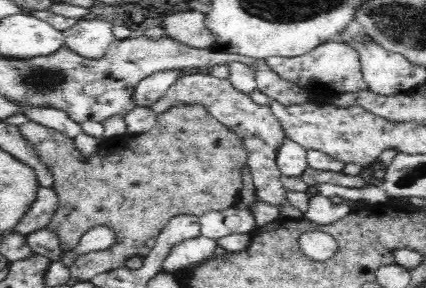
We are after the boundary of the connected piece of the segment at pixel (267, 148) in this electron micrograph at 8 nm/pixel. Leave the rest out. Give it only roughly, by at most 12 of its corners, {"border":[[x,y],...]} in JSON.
{"border":[[184,74],[151,108],[202,105],[243,142],[258,201],[287,189],[277,151],[288,138],[269,104],[229,79]]}

